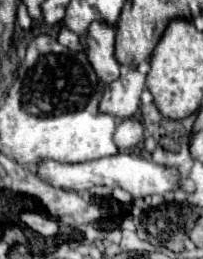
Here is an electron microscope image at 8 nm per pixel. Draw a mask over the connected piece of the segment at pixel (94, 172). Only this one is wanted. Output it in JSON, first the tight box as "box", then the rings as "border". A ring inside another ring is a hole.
{"box":[35,153,179,197],"border":[[[117,153],[113,157],[103,157],[87,163],[59,163],[53,159],[43,159],[35,165],[35,173],[47,181],[53,187],[69,189],[69,191],[89,191],[93,185],[105,185],[105,187],[121,187],[129,191],[133,197],[147,197],[147,195],[165,195],[169,191],[175,191],[179,183],[179,173],[175,169],[157,165],[149,159],[143,159],[139,155],[129,153]]]}

